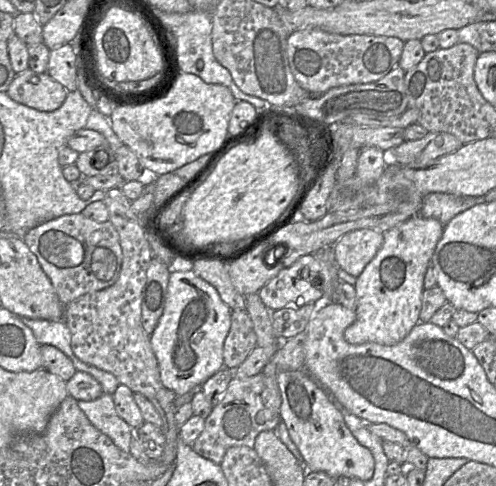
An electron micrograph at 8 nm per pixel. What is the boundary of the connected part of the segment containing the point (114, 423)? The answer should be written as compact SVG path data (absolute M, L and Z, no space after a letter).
M103 393L100 397L98 397L95 400L92 401L77 400L77 403L79 408L84 412L88 420L95 428L97 428L100 432L108 436L119 449L121 449L124 452L129 452L130 442L132 437L132 429L137 429L137 428L131 427L122 418L119 417L119 415L115 410L113 396L111 394Z

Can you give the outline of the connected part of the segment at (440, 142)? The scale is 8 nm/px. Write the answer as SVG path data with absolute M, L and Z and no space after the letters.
M429 132L419 140L405 141L394 149L384 151L386 165L405 167L412 163L429 163L444 155L456 152L463 146L452 134Z

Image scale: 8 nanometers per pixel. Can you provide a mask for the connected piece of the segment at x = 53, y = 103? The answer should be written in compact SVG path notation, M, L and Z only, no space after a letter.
M30 68L16 74L6 92L15 102L42 112L57 110L68 94L47 72L36 73Z

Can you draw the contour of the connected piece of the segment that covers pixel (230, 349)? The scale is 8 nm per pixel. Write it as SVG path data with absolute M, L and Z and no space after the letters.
M246 310L231 311L231 326L223 346L224 367L236 370L257 346L252 320Z

